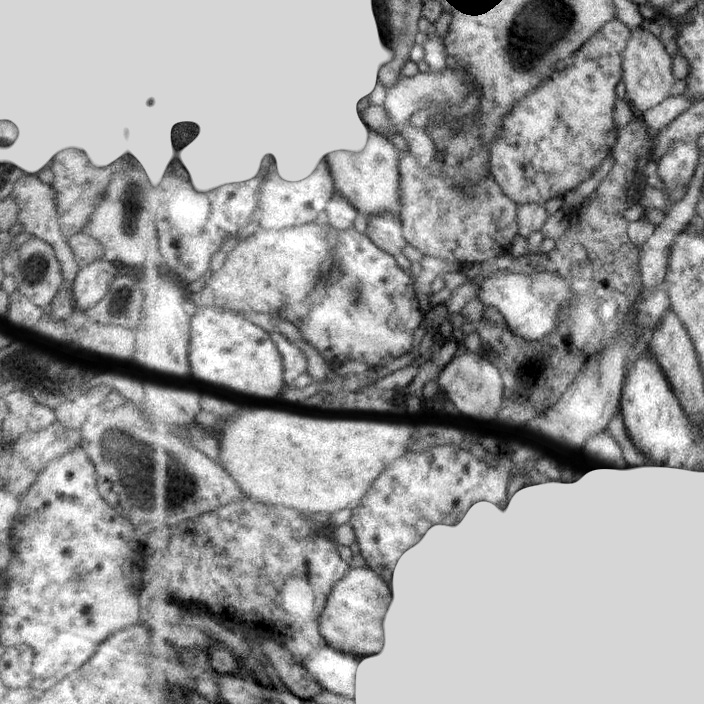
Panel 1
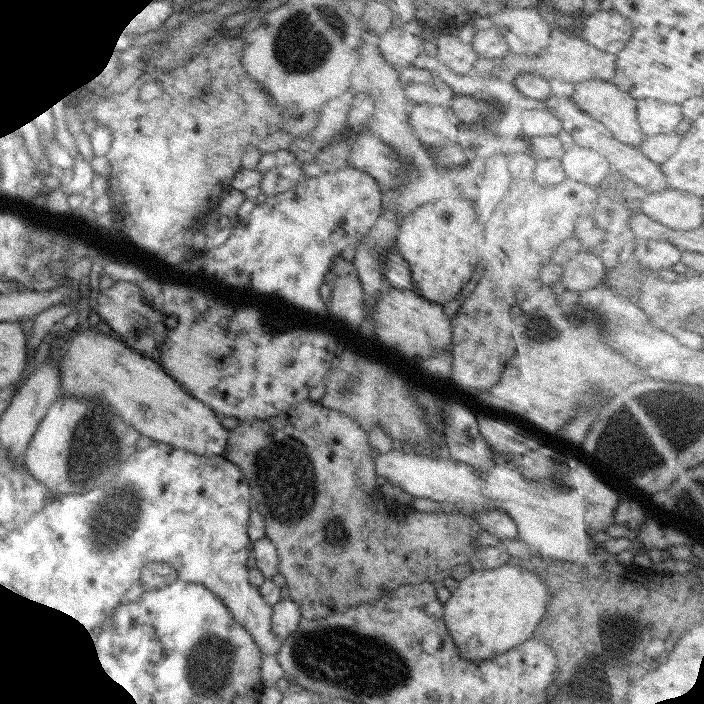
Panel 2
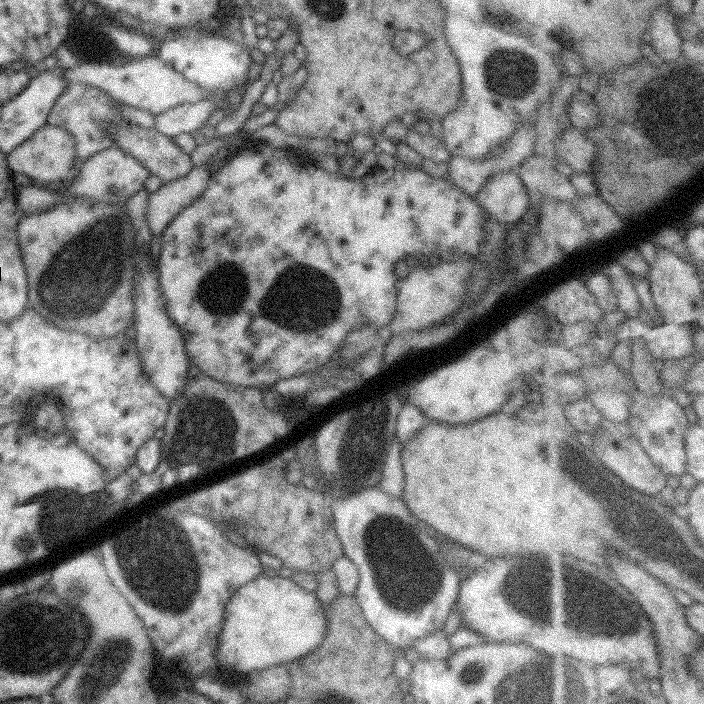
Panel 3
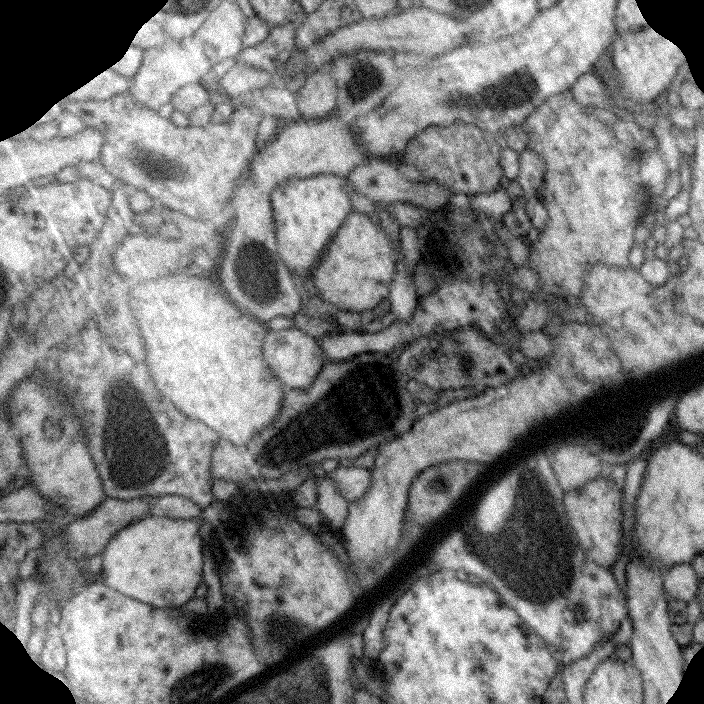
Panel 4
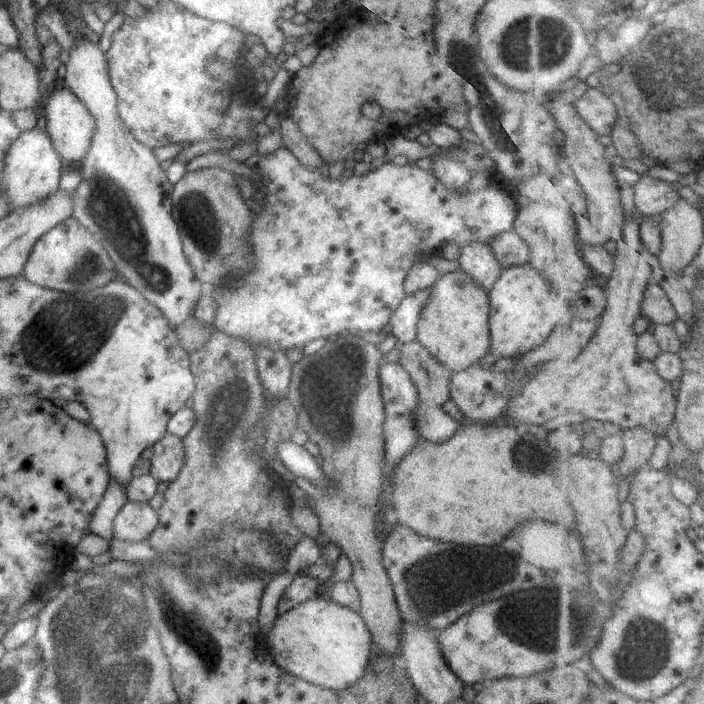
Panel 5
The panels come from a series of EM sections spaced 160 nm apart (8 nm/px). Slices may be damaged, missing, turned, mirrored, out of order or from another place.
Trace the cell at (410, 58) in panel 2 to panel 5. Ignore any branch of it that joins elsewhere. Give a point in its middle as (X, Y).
(595, 107)

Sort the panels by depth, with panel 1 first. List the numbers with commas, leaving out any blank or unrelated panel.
1, 4, 5, 2, 3

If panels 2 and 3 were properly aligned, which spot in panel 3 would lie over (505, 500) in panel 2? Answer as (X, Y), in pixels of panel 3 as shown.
(371, 535)

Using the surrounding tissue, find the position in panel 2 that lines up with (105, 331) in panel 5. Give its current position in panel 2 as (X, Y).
(141, 487)

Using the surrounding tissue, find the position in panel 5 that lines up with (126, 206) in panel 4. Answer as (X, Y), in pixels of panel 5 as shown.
(624, 458)

